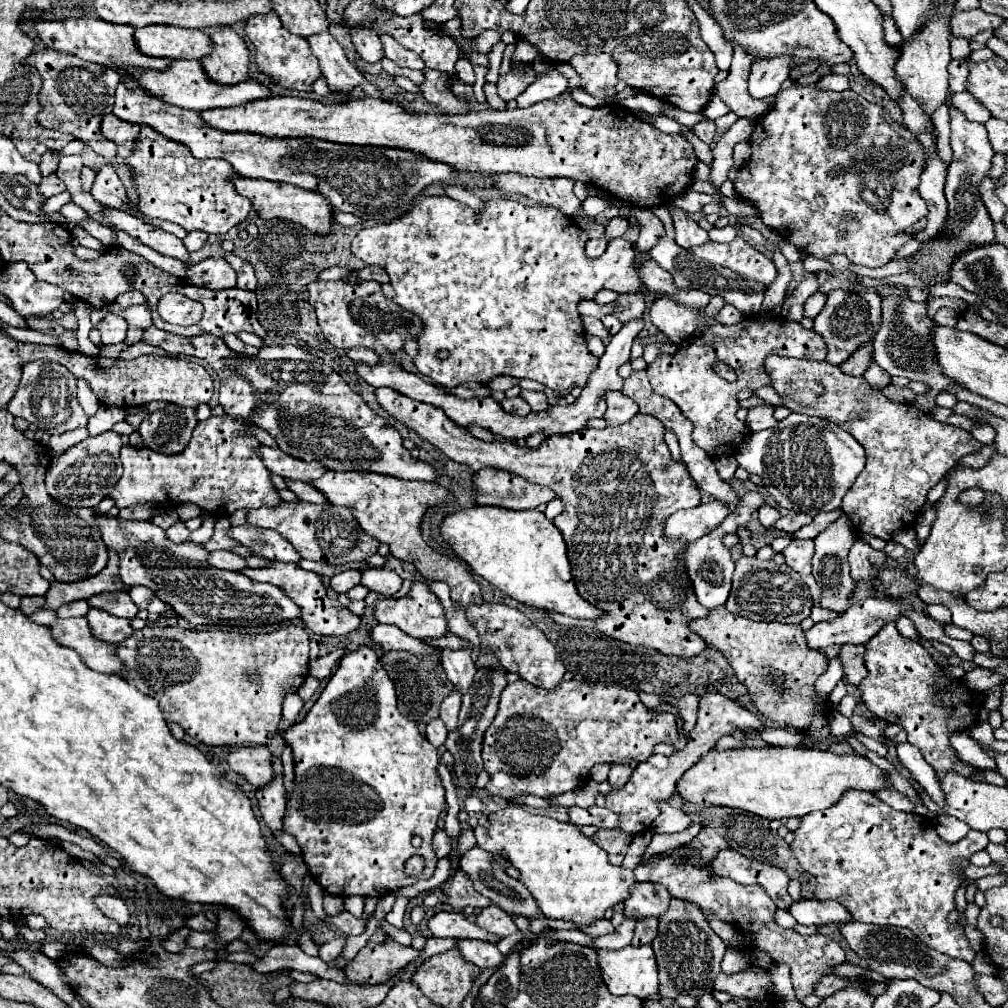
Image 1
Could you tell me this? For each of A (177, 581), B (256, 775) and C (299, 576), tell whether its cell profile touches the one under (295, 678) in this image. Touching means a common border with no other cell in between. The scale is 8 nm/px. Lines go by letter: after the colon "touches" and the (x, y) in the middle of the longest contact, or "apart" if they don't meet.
A: touches (290, 623)
B: touches (248, 744)
C: touches (305, 628)

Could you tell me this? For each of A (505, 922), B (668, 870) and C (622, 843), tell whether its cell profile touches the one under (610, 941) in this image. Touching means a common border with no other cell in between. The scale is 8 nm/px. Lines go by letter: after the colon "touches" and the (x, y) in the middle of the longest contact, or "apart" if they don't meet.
A: apart
B: apart
C: apart

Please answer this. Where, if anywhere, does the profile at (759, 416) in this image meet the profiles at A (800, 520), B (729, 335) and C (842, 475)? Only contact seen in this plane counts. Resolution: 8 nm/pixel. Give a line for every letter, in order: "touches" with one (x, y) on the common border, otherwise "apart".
A: apart
B: touches (748, 427)
C: touches (765, 429)

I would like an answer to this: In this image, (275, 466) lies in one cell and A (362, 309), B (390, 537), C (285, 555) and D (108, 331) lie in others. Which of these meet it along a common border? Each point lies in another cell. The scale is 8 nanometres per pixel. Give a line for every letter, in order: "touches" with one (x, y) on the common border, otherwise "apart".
A: apart
B: touches (320, 476)
C: apart
D: apart

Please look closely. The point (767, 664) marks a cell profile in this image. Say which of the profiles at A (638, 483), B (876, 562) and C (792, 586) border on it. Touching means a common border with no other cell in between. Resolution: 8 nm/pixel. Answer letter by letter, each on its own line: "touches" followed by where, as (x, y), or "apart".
A: touches (697, 633)
B: apart
C: touches (759, 620)

